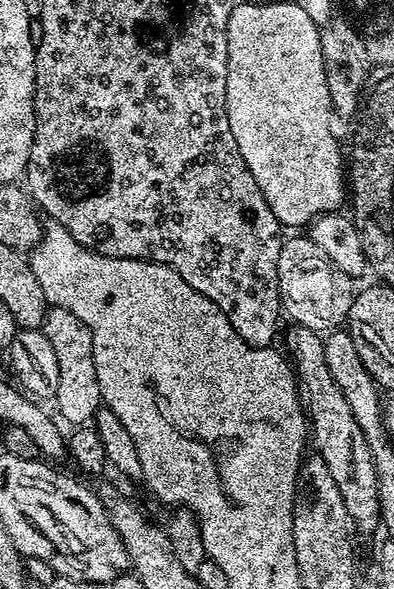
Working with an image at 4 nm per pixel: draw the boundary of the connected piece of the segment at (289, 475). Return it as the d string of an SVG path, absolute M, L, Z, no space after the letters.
M59 223L46 224L41 241L29 252L31 268L45 289L48 304L69 309L76 317L81 317L93 333L93 365L97 365L97 385L101 385L103 403L110 411L117 413L117 421L125 425L133 445L137 445L137 457L141 457L142 482L163 503L176 503L175 507L191 511L199 520L200 537L204 543L215 543L215 551L223 551L223 564L233 565L233 561L243 561L255 573L265 573L275 567L281 573L281 553L279 543L287 543L287 511L297 510L297 484L299 464L303 461L305 448L309 443L309 416L301 402L301 391L297 386L295 372L288 360L275 352L274 346L250 347L229 325L229 317L217 309L209 297L197 293L181 273L177 273L164 263L153 263L150 259L114 259L99 255L81 246L78 241Z

